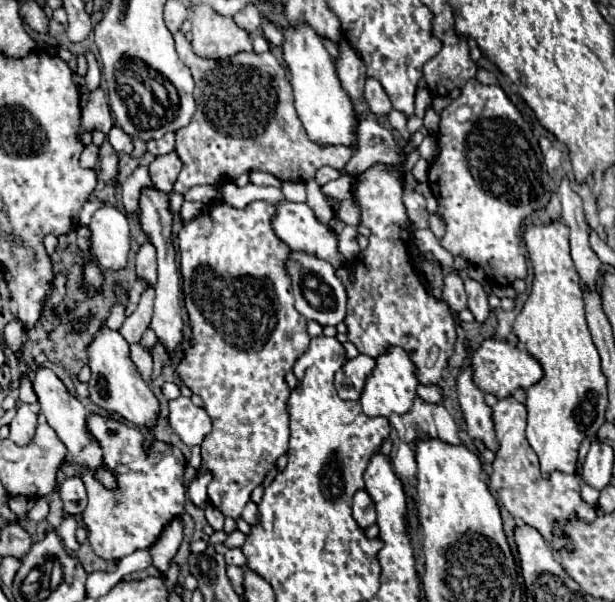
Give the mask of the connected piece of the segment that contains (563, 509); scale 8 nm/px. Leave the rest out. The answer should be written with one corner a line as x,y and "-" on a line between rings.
513,396
503,398
493,406
493,424
495,424
499,450
495,452
493,472
489,476
489,488
493,492
499,492
503,506
513,516
521,516
521,520
525,524
539,530
541,536
551,544
553,550
557,550
557,552
563,550
567,546
567,538
555,532
557,524
565,524
571,520
583,520
589,524
597,518
595,506
587,504
581,498
581,492
579,492
581,482
579,482
577,474
565,474
565,472
553,470
549,474
549,478
541,476
537,454
533,452
533,448
529,446
529,442
525,438
527,408
523,404
519,404

